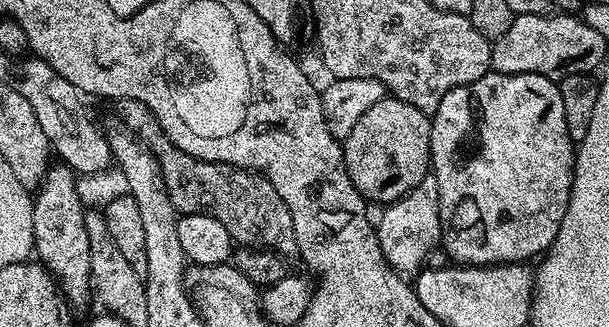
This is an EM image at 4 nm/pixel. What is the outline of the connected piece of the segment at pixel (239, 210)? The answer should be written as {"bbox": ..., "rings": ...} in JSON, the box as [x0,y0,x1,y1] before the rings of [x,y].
{"bbox":[116,99,297,257],"rings":[[[123,99],[116,104],[121,114],[124,130],[134,139],[141,140],[161,170],[163,185],[171,205],[181,215],[210,215],[215,217],[231,233],[234,244],[246,247],[260,247],[276,251],[282,257],[297,255],[295,225],[291,213],[279,193],[263,176],[255,171],[245,171],[242,167],[232,167],[226,163],[208,163],[196,154],[179,149],[163,133],[161,122],[143,105],[134,99]]]}

